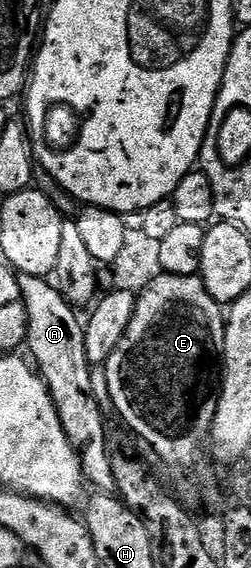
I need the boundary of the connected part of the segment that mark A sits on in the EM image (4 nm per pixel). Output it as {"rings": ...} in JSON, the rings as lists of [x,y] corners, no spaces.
{"rings":[[[18,274],[21,300],[28,313],[27,351],[35,359],[38,374],[45,382],[69,444],[80,457],[86,482],[98,494],[118,496],[118,486],[111,469],[111,451],[107,449],[107,433],[101,415],[102,407],[94,397],[94,374],[86,357],[84,322],[58,288],[44,276]]]}

